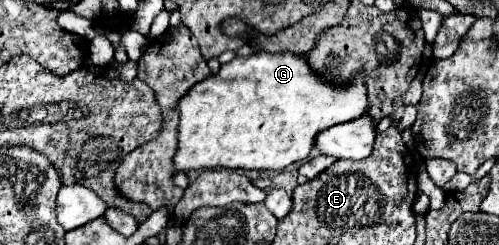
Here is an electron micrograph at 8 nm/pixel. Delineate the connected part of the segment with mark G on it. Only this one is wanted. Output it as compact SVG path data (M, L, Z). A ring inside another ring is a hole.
M256 52L252 56L246 56L246 58L234 58L232 62L228 64L222 64L220 66L220 72L218 74L212 74L208 78L204 78L202 82L194 84L180 100L178 100L178 110L180 110L180 122L178 122L178 148L176 148L176 154L172 158L174 162L174 170L176 172L184 172L188 174L190 170L210 170L210 168L228 168L228 170L284 170L286 166L298 162L298 160L304 160L312 146L314 146L314 136L334 124L340 124L340 122L350 122L358 116L362 116L366 112L366 106L368 106L368 100L366 100L366 88L364 88L364 78L358 76L348 88L334 88L326 82L322 82L320 78L314 76L314 72L306 66L306 60L304 56L296 56L292 52L276 52L276 54L270 54L270 52Z

